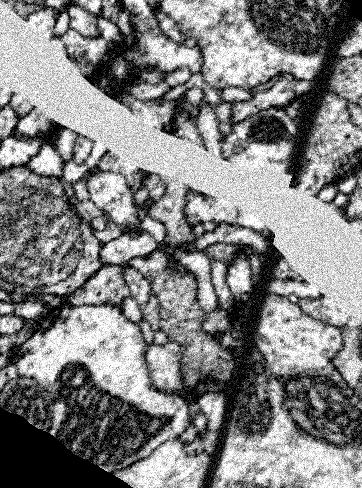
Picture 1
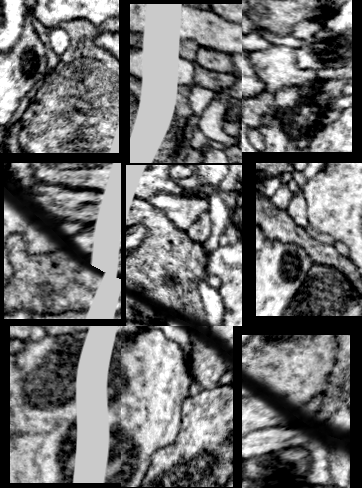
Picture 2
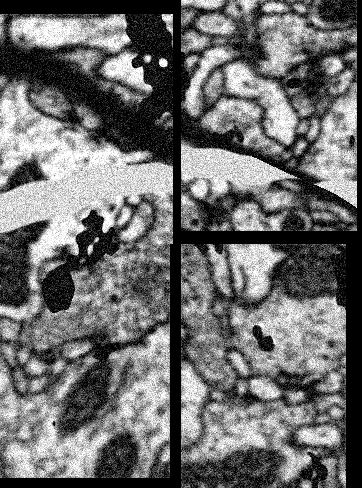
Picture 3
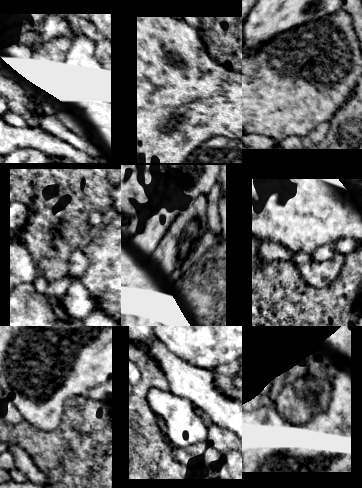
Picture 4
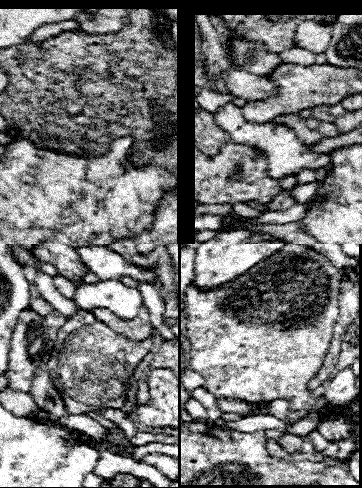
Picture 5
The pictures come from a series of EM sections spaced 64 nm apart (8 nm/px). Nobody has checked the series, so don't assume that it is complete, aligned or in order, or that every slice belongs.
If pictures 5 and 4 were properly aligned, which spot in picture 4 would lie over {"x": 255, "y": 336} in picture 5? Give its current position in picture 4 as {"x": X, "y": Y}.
{"x": 266, "y": 85}

